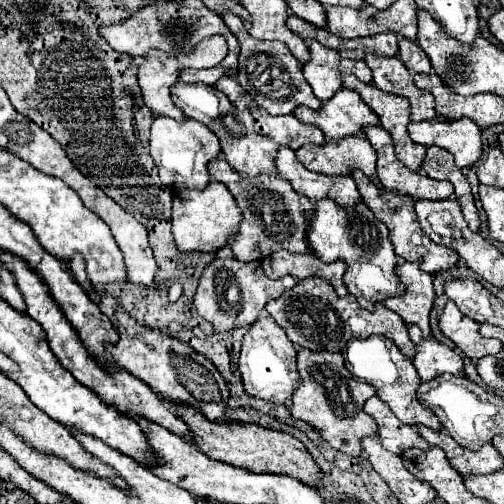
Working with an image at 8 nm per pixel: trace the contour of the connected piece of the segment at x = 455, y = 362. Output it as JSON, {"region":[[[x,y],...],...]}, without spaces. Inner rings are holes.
{"region":[[[409,325],[409,337],[417,347],[413,365],[423,381],[429,381],[441,373],[463,375],[463,361],[451,347],[435,341],[433,337],[425,339],[417,325]]]}

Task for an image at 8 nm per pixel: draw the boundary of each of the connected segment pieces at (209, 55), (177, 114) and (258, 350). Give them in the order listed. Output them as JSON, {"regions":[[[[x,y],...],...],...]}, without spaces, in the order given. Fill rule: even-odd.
{"regions":[[[[211,37],[207,41],[201,41],[193,53],[189,53],[189,67],[195,69],[207,69],[211,65],[219,65],[223,61],[223,55],[227,51],[225,37]]],[[[149,51],[137,67],[137,79],[145,105],[155,115],[167,115],[177,121],[185,119],[185,115],[171,101],[169,89],[179,77],[179,67],[181,63],[173,61],[173,57],[165,51]]],[[[261,315],[245,333],[243,347],[239,355],[239,371],[243,377],[243,387],[249,395],[267,399],[273,403],[285,403],[291,399],[299,385],[299,371],[295,365],[295,347],[285,335],[285,331],[269,317]]]]}

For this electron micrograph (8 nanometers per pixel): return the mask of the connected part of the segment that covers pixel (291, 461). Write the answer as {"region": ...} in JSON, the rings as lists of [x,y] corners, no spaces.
{"region":[[[181,409],[175,411],[181,419],[187,421],[189,429],[193,431],[193,443],[211,459],[219,459],[223,463],[229,463],[233,467],[241,467],[253,473],[275,473],[275,475],[287,475],[293,479],[303,481],[309,487],[317,487],[323,473],[319,465],[313,461],[305,445],[281,431],[265,429],[261,425],[239,425],[239,423],[213,423],[207,417],[201,417],[195,409]]]}

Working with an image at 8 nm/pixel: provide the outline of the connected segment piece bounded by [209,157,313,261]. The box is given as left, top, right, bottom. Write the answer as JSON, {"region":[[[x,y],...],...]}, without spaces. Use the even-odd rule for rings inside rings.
{"region":[[[217,157],[209,163],[209,175],[213,181],[223,183],[237,201],[241,209],[241,223],[233,235],[227,239],[227,247],[235,253],[239,261],[265,259],[269,253],[287,249],[289,253],[305,253],[305,229],[307,217],[313,213],[313,201],[303,197],[293,189],[293,185],[279,175],[255,175],[241,177],[227,163],[225,157]]]}

